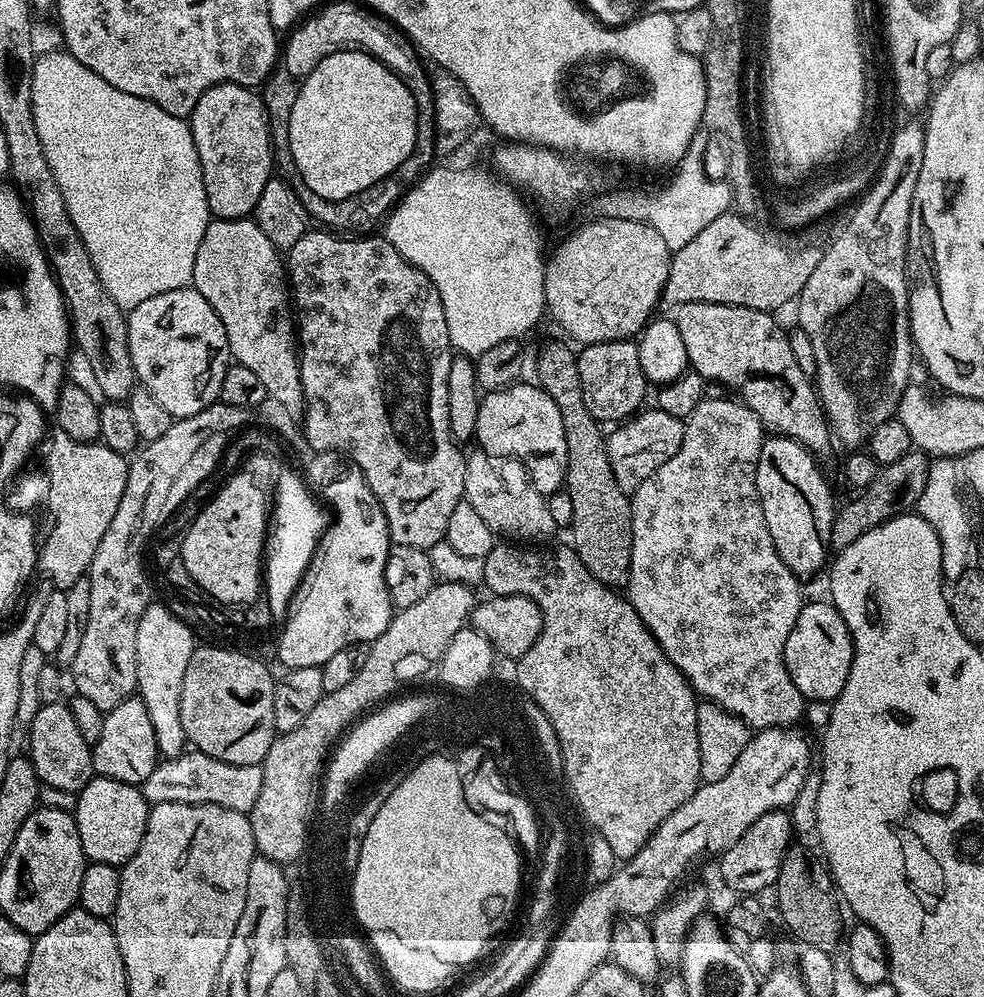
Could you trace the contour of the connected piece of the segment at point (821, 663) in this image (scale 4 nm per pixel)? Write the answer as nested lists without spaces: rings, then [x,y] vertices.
[[[827,599],[805,603],[801,608],[798,622],[794,622],[790,638],[786,638],[784,665],[805,701],[831,702],[842,694],[842,686],[846,686],[852,665],[852,636],[846,622],[842,622],[842,614],[838,614],[836,607]]]

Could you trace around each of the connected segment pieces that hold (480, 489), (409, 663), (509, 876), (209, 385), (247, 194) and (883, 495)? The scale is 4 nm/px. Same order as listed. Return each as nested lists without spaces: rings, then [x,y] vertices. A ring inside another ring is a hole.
[[[481,448],[467,455],[466,482],[464,483],[464,497],[474,510],[477,511],[492,532],[499,537],[516,542],[544,542],[553,533],[557,533],[556,523],[551,517],[547,497],[539,492],[529,477],[528,468],[520,460],[510,459],[508,456],[490,455]]]
[[[437,582],[430,594],[414,602],[414,606],[399,609],[379,638],[368,644],[366,662],[356,677],[339,690],[325,692],[318,706],[314,706],[314,710],[302,718],[302,726],[294,726],[294,730],[277,735],[260,765],[262,791],[258,793],[258,802],[254,802],[250,813],[259,855],[265,856],[267,860],[275,860],[281,866],[288,866],[301,859],[302,842],[298,840],[294,790],[304,790],[304,782],[312,782],[316,760],[323,755],[326,744],[336,731],[343,726],[355,725],[365,715],[360,706],[375,709],[393,695],[394,678],[411,678],[414,682],[431,666],[433,669],[439,663],[446,646],[450,646],[450,638],[454,638],[454,634],[458,634],[458,630],[469,623],[472,610],[478,603],[478,596],[474,592],[465,584]]]
[[[433,754],[425,757],[420,763],[413,766],[405,777],[395,786],[393,793],[383,802],[370,822],[370,831],[365,841],[362,842],[362,850],[358,858],[356,872],[352,876],[350,891],[351,911],[359,914],[361,922],[370,928],[393,928],[400,932],[400,936],[408,936],[412,944],[420,944],[420,948],[428,948],[436,952],[436,956],[444,956],[444,960],[465,960],[469,966],[476,964],[476,959],[484,952],[484,947],[489,947],[488,931],[490,926],[500,917],[500,908],[505,908],[508,903],[508,892],[514,894],[514,890],[522,890],[520,880],[520,860],[522,853],[519,847],[514,846],[514,840],[507,831],[504,832],[496,824],[487,820],[487,815],[481,814],[470,803],[466,795],[466,784],[460,780],[460,768],[452,760],[447,760],[443,754]]]
[[[189,286],[170,290],[166,294],[154,294],[154,298],[146,298],[142,306],[131,309],[127,313],[128,341],[130,342],[130,358],[134,362],[136,379],[162,406],[173,416],[193,416],[206,406],[217,403],[220,398],[222,378],[230,363],[226,330],[214,314],[214,306],[202,298],[195,288]]]
[[[216,84],[198,98],[190,123],[202,166],[209,213],[217,220],[251,217],[266,182],[274,176],[272,137],[268,135],[263,99],[253,89],[240,84]]]
[[[913,450],[902,454],[898,462],[890,462],[881,467],[878,478],[870,482],[863,490],[853,498],[849,504],[839,505],[838,511],[832,517],[832,543],[833,549],[839,550],[850,546],[850,542],[858,542],[862,534],[874,530],[884,520],[891,516],[901,515],[915,509],[918,498],[922,498],[922,490],[926,486],[930,457],[925,452]]]

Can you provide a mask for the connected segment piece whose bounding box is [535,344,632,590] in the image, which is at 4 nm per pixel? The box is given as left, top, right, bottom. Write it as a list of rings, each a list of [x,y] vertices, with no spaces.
[[[548,344],[540,352],[536,360],[536,376],[539,387],[543,388],[558,406],[562,414],[562,430],[566,430],[566,454],[568,469],[564,475],[564,488],[570,494],[570,502],[574,505],[574,518],[570,525],[572,532],[571,547],[576,549],[578,558],[607,588],[623,589],[630,578],[630,554],[632,553],[632,501],[629,493],[618,486],[614,478],[614,470],[610,470],[610,458],[606,443],[606,432],[601,421],[596,420],[586,410],[586,402],[582,398],[582,378],[578,378],[577,353],[571,352],[564,344]]]

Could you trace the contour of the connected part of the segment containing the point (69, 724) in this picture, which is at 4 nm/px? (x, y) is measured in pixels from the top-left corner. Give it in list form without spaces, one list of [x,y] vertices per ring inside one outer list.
[[[67,703],[41,704],[38,714],[34,714],[32,723],[27,725],[26,732],[26,752],[45,789],[78,794],[92,781],[92,745],[86,742],[86,738],[82,738],[78,725],[74,722],[72,709]]]

